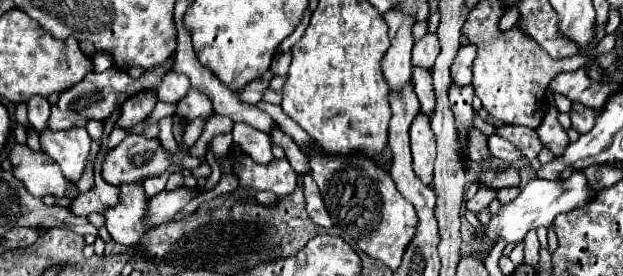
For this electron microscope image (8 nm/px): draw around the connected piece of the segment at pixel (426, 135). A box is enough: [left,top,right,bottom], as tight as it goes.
[409,113,435,185]

